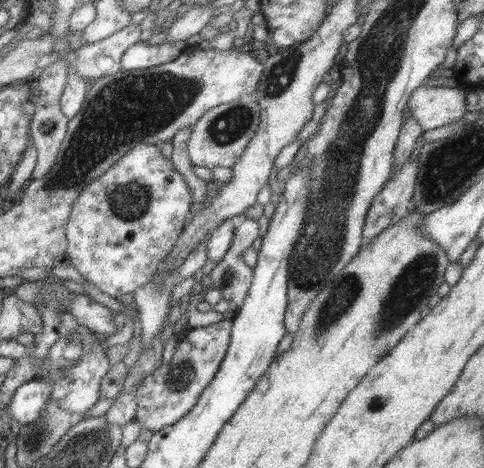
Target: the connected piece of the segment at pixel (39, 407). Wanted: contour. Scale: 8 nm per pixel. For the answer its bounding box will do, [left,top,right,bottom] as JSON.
[8,378,50,426]

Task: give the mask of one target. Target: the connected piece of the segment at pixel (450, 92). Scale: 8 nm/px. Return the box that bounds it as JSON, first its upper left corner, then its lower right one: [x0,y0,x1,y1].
[406,84,466,131]

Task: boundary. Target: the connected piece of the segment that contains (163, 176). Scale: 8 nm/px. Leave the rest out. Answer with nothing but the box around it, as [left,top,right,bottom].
[65,144,191,299]

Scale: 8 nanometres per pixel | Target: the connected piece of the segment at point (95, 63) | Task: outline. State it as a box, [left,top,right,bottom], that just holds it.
[71,24,140,80]

